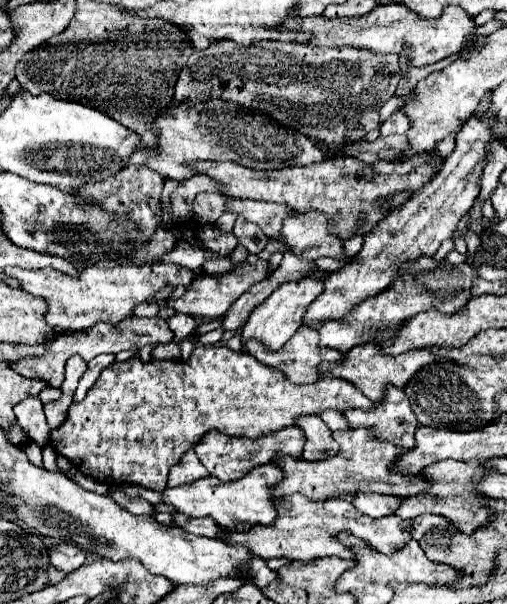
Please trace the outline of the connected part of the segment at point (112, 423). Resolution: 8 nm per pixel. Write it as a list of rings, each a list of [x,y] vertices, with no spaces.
[[[197,345],[191,353],[189,363],[183,361],[149,361],[129,359],[123,363],[111,363],[105,367],[87,391],[87,397],[79,403],[71,403],[69,417],[61,427],[51,431],[51,445],[59,455],[67,457],[77,471],[93,477],[99,483],[111,487],[117,485],[141,485],[153,491],[163,491],[167,487],[169,469],[179,463],[181,455],[199,443],[203,433],[217,429],[233,437],[259,439],[273,431],[289,425],[297,425],[299,417],[349,409],[371,411],[377,403],[367,399],[353,383],[335,377],[323,377],[309,385],[289,383],[287,375],[259,363],[249,353],[235,353],[225,345]]]

